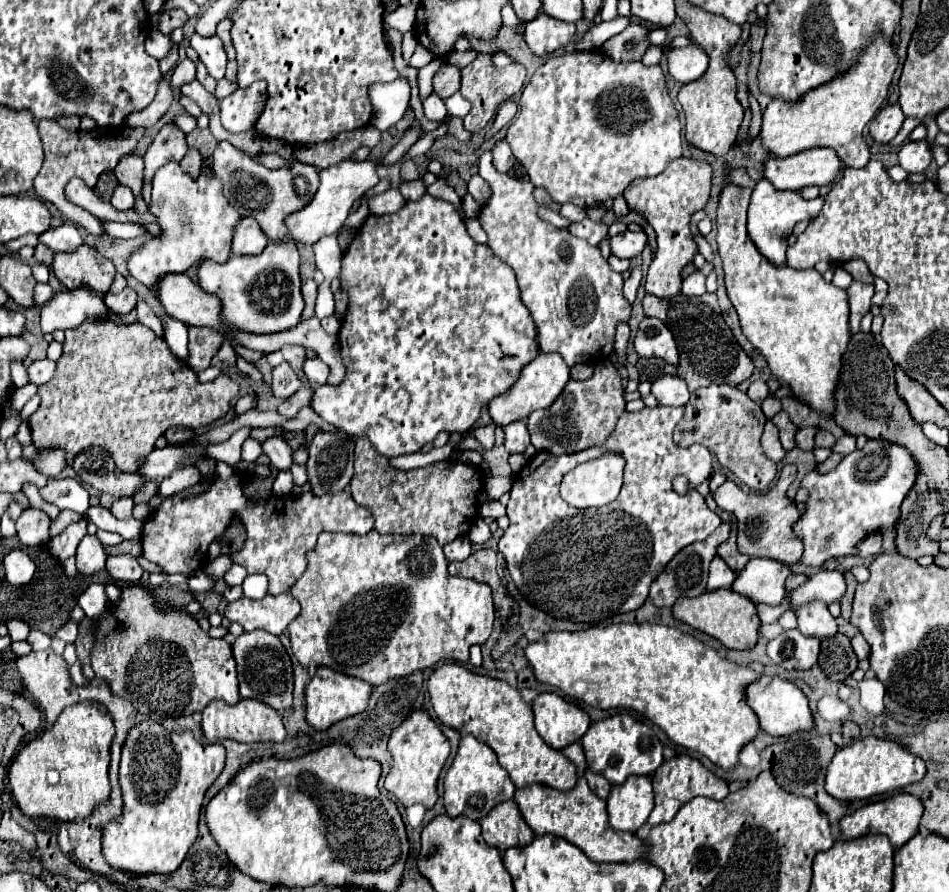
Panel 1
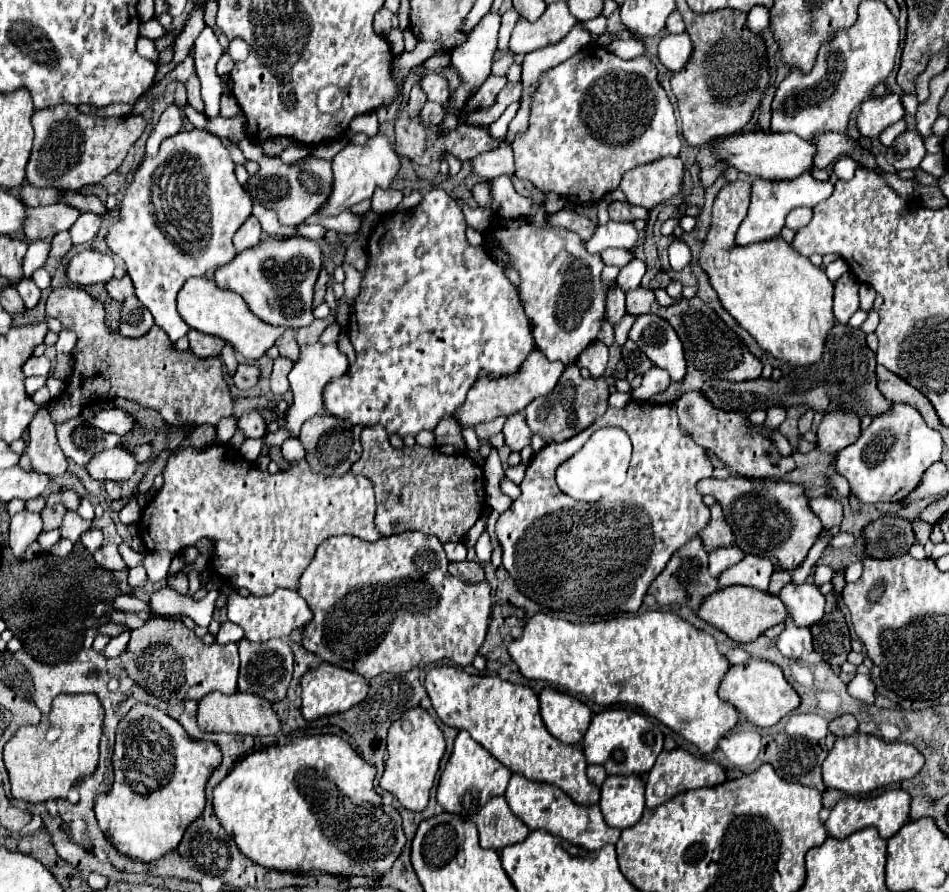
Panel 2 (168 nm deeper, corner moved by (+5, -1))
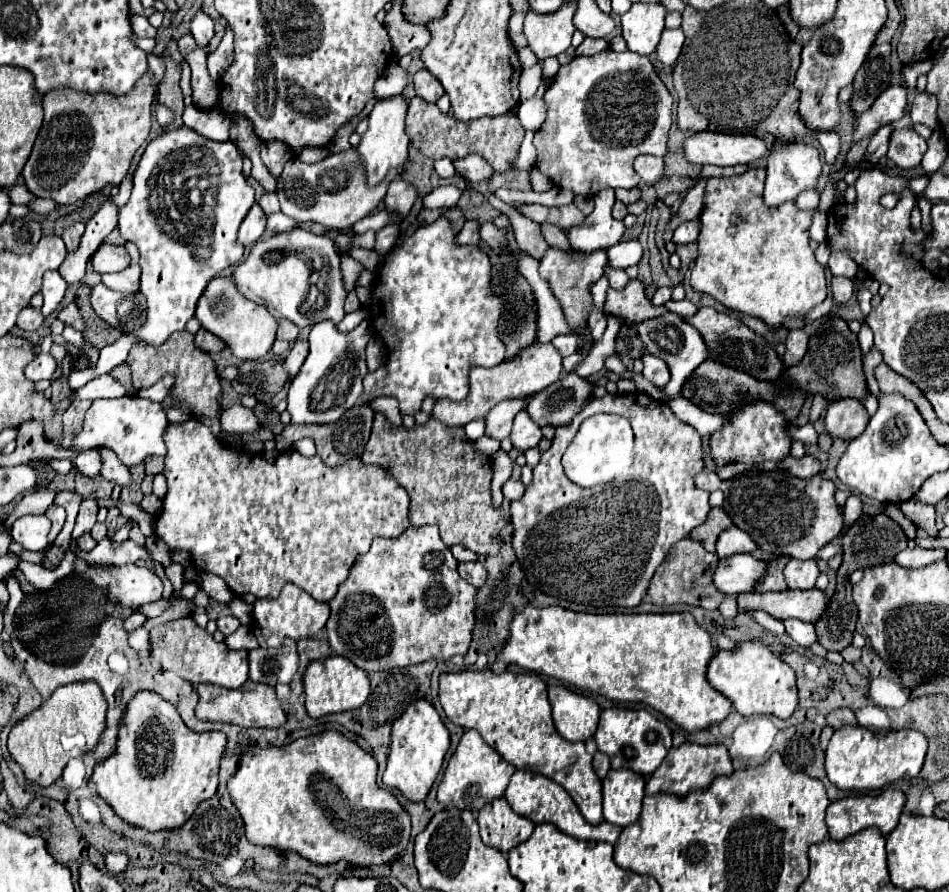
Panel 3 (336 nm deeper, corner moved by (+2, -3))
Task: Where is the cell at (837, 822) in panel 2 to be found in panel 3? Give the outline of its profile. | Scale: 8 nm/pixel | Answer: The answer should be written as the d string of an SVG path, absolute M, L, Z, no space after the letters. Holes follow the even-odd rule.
M893 788L883 790L877 796L871 796L871 794L849 796L849 798L841 798L841 800L835 800L829 804L827 814L825 814L825 824L829 826L829 836L833 840L843 840L843 838L857 834L859 830L869 828L869 826L879 828L881 834L887 836L897 826L903 806L905 806L905 794L901 790L893 790Z

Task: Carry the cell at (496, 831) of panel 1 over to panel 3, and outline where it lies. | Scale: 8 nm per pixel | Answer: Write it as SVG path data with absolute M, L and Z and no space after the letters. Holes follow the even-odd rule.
M503 796L487 802L479 810L477 820L483 842L501 852L509 852L511 848L525 842L535 828L535 824L529 822L529 818L515 814Z

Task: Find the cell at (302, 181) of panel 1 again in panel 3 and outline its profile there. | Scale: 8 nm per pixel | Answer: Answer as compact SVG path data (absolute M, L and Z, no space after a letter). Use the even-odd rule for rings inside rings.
M351 148L347 152L331 154L321 162L303 164L293 158L285 164L283 174L277 178L277 198L281 202L281 212L289 218L313 220L325 228L349 230L357 220L371 214L381 200L385 198L389 182L381 182L381 186L365 186L365 174L361 174L361 162L357 162L357 150Z

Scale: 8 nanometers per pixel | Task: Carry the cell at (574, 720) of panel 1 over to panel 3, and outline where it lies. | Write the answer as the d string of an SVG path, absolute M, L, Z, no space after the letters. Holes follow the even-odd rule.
M551 686L549 702L553 706L555 728L563 738L569 742L585 742L595 734L599 706L593 698L571 692L565 686Z

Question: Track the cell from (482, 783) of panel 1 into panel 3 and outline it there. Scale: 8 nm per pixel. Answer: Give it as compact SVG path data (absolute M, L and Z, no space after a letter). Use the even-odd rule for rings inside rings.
M465 730L455 754L451 756L445 768L445 774L437 790L437 800L447 808L455 806L461 810L479 812L481 806L485 806L489 800L501 798L505 794L507 782L513 776L513 772L515 768L509 762L505 762L497 750L487 746L487 742L481 738L477 730Z

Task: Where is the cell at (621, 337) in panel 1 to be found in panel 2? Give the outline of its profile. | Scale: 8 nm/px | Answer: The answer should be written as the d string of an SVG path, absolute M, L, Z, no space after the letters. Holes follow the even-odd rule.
M612 284L608 292L608 302L606 302L606 320L616 326L622 316L626 314L626 304L624 304L624 292L618 288L618 284Z

